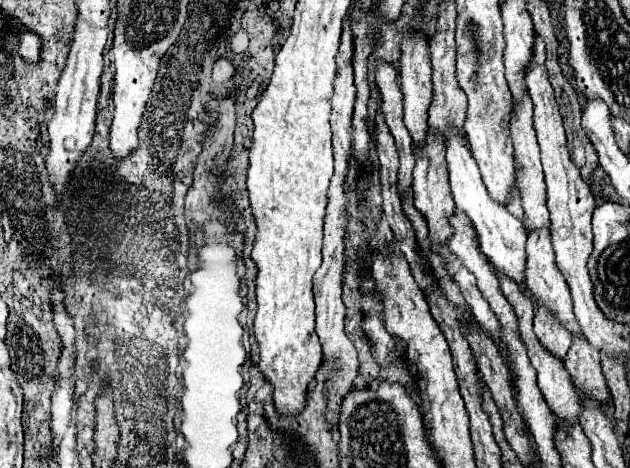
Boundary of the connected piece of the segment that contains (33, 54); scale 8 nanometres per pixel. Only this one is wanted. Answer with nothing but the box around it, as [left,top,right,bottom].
[19,32,41,64]

